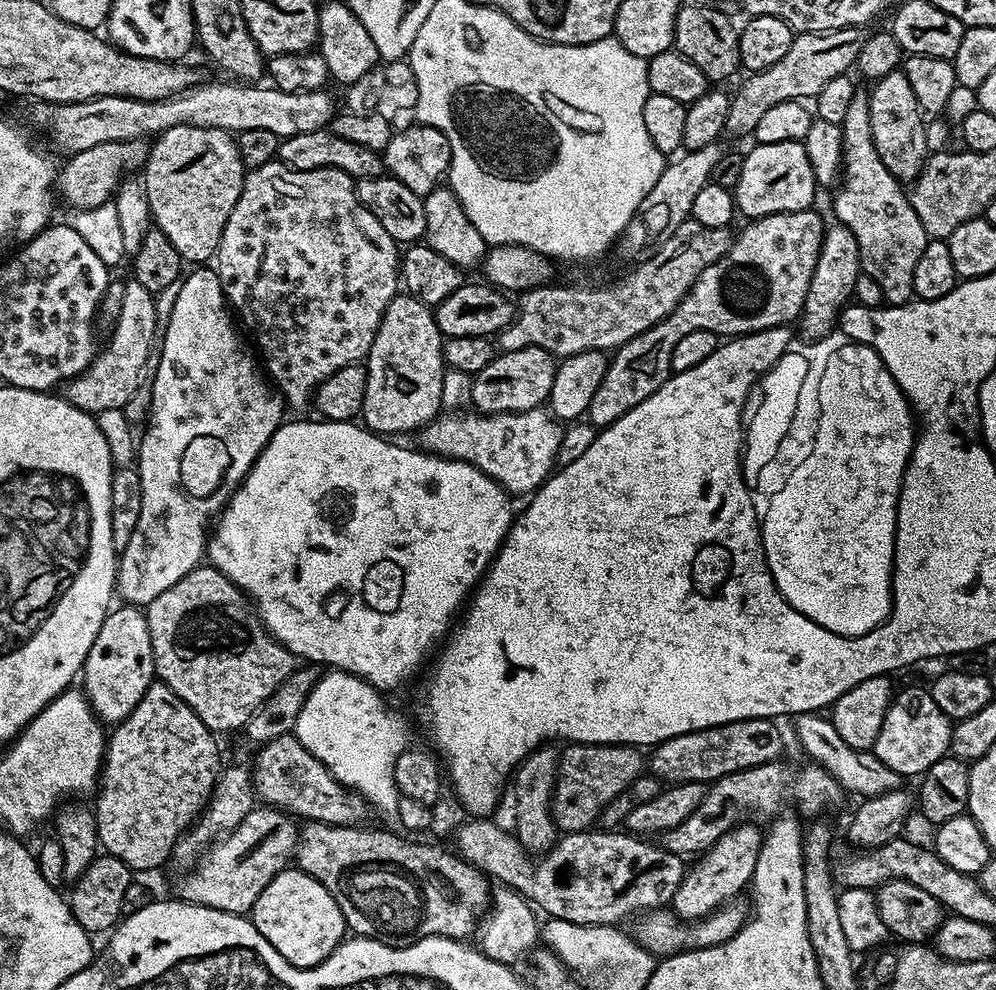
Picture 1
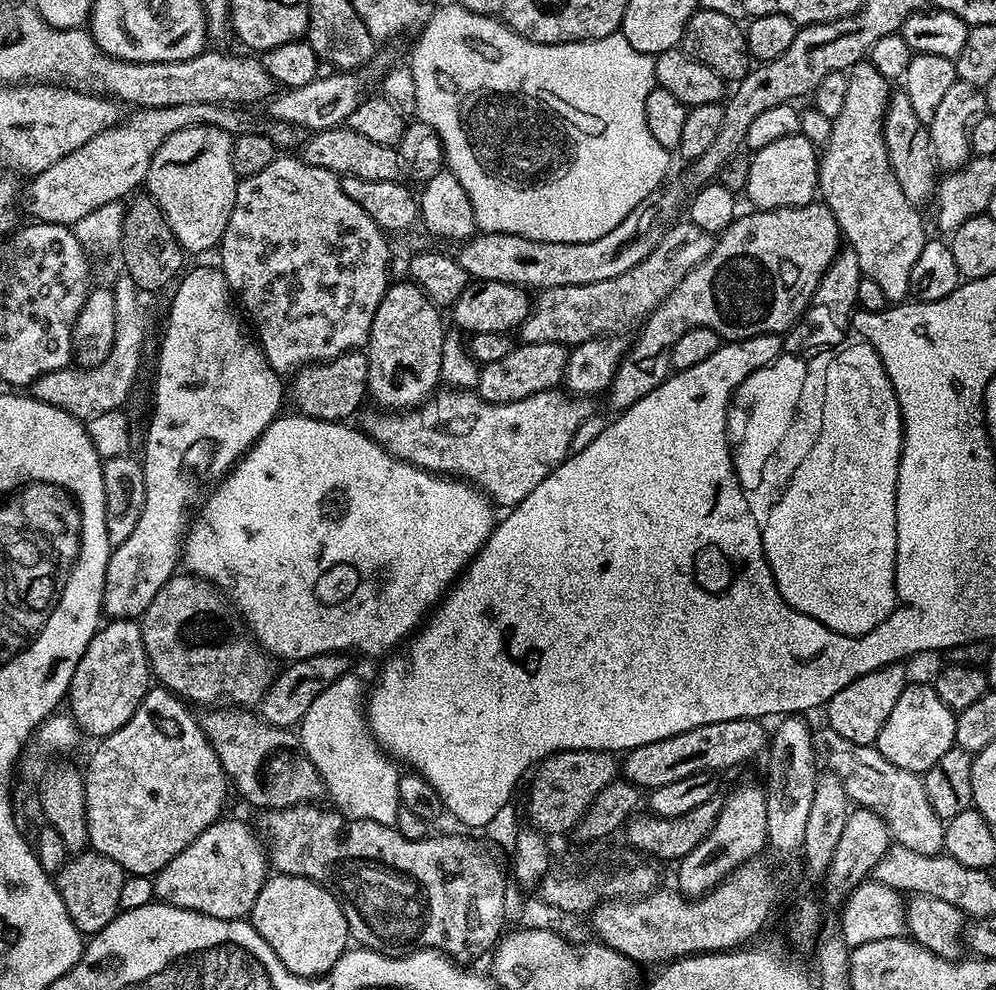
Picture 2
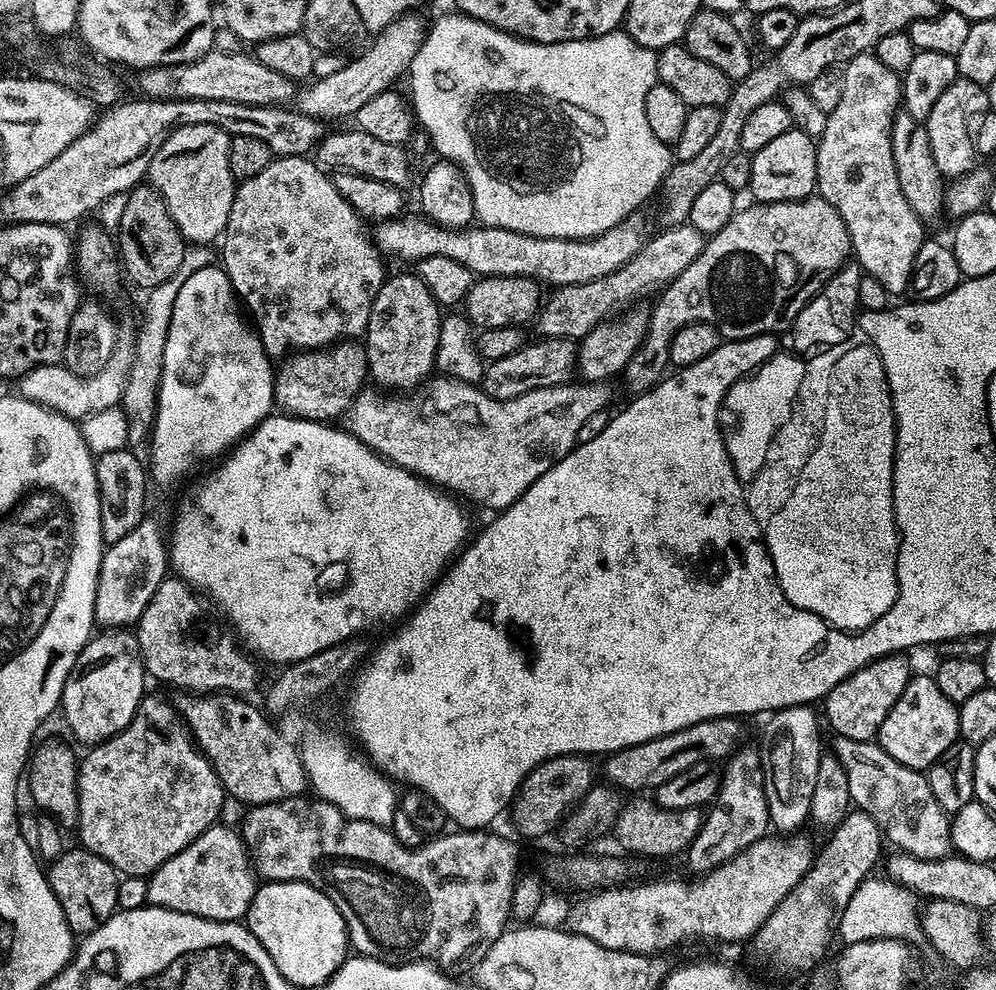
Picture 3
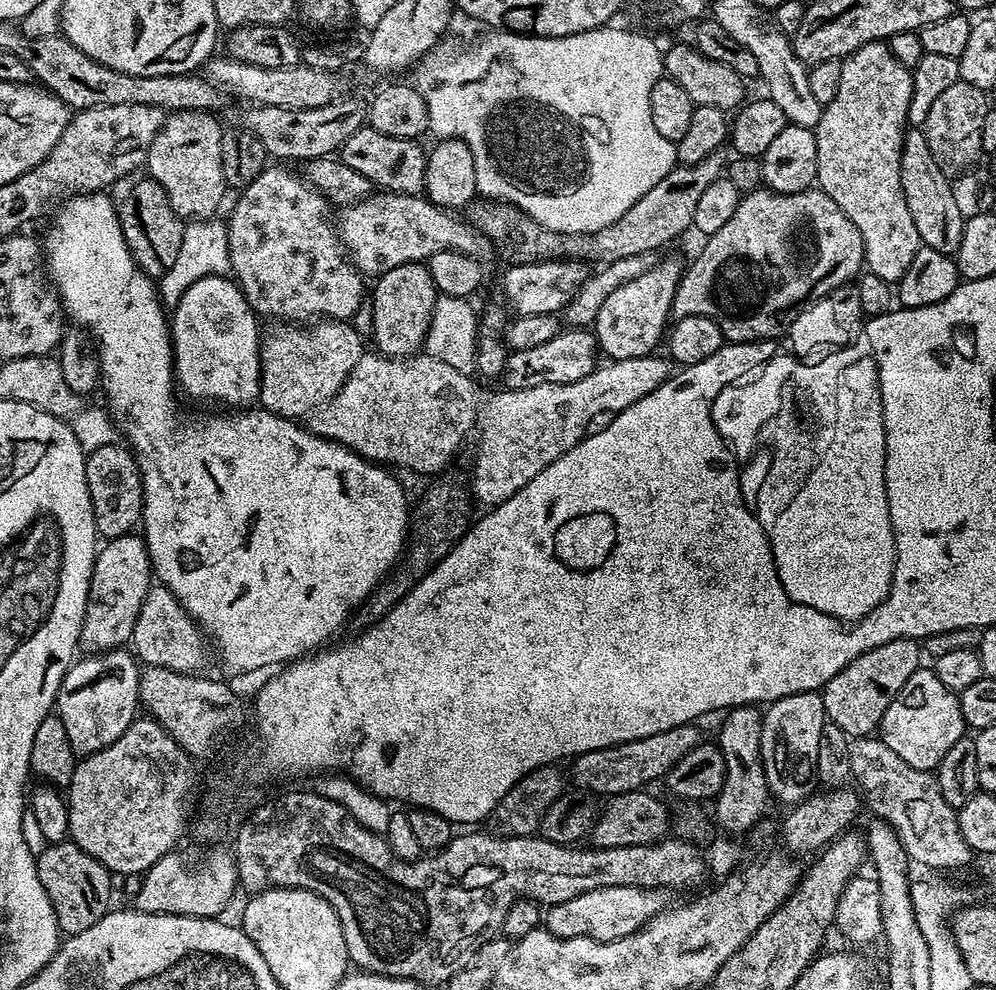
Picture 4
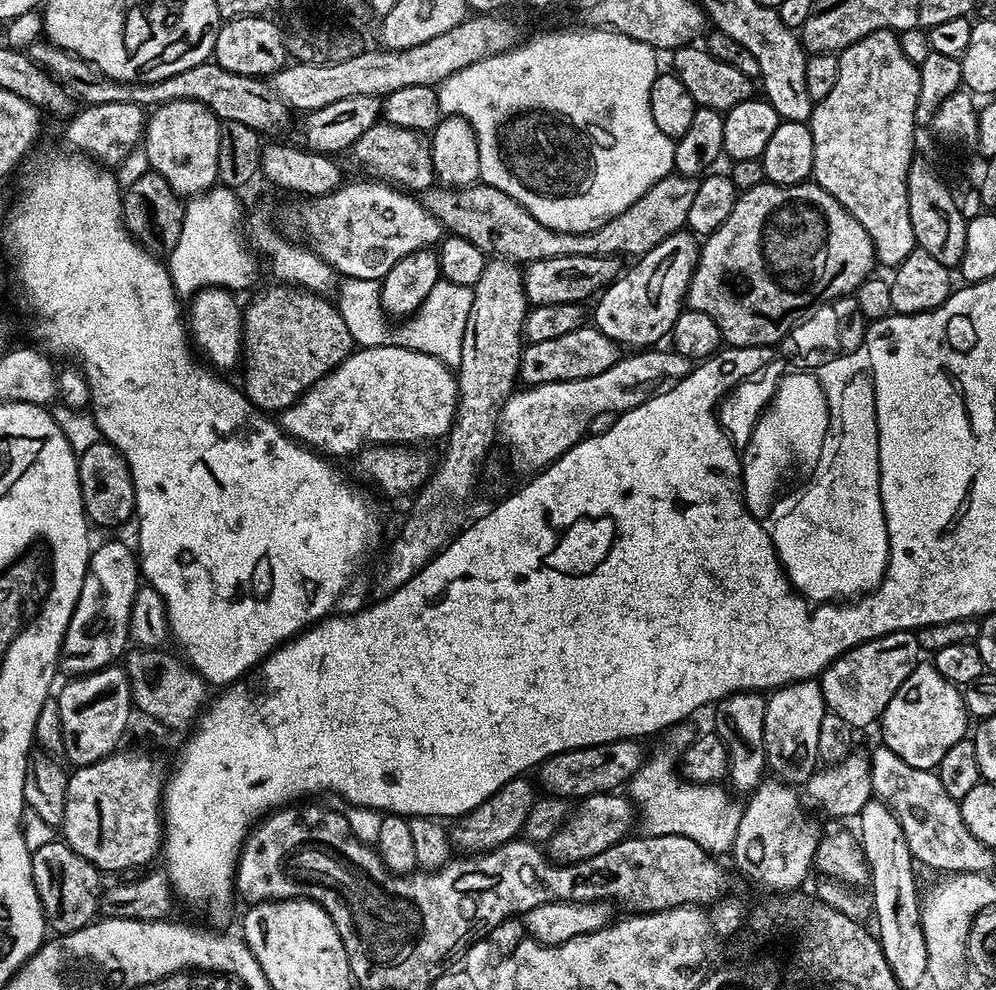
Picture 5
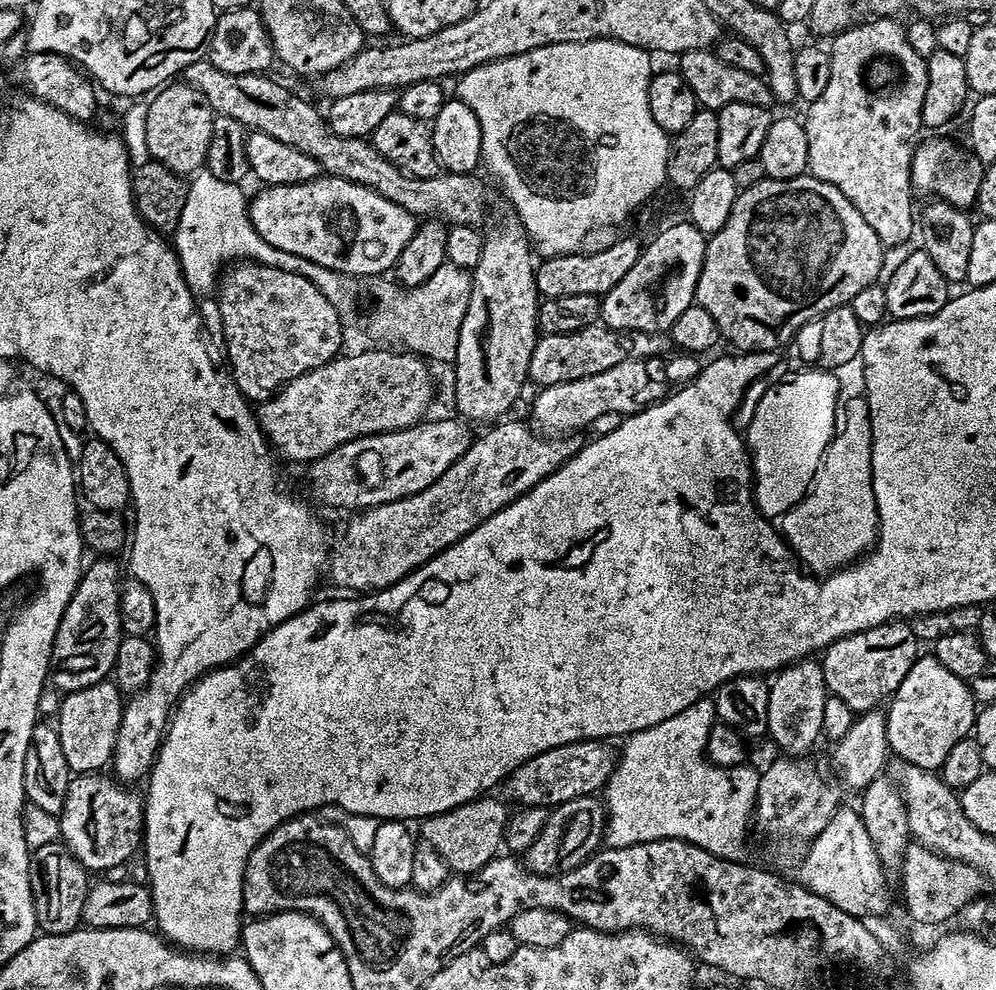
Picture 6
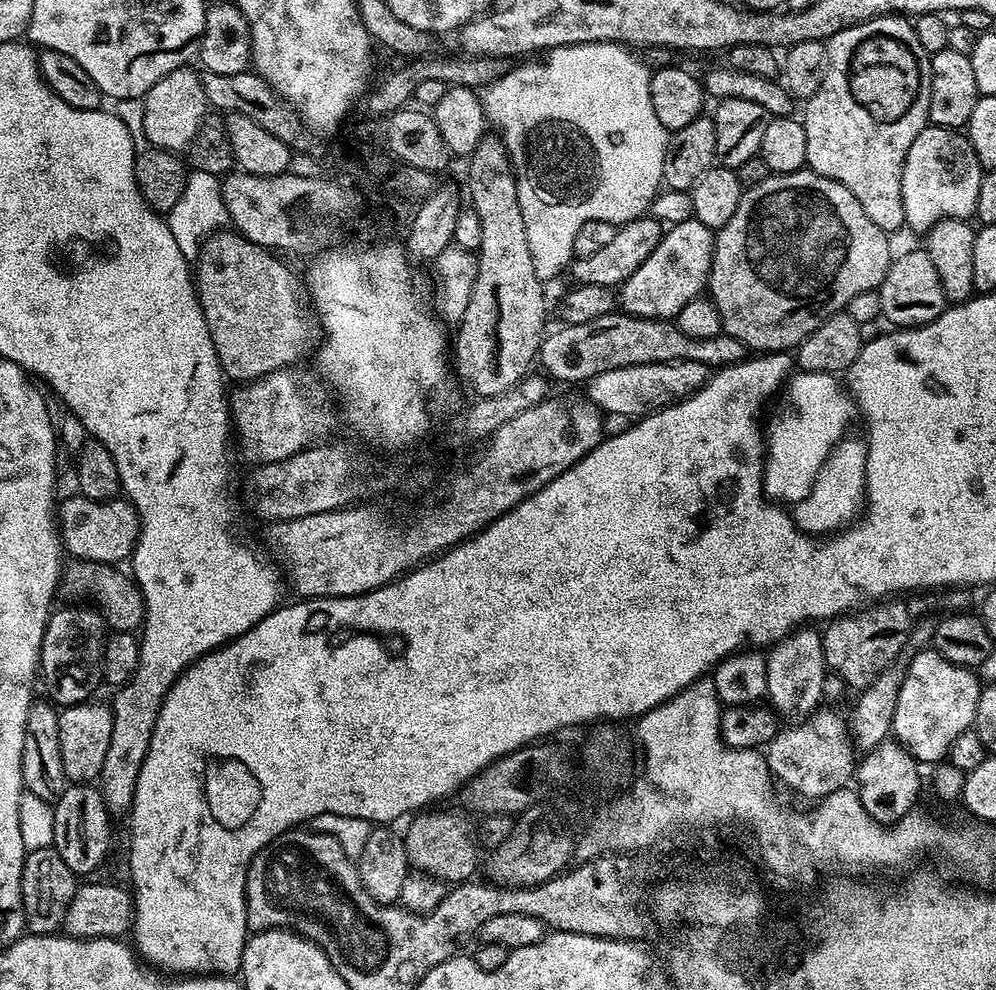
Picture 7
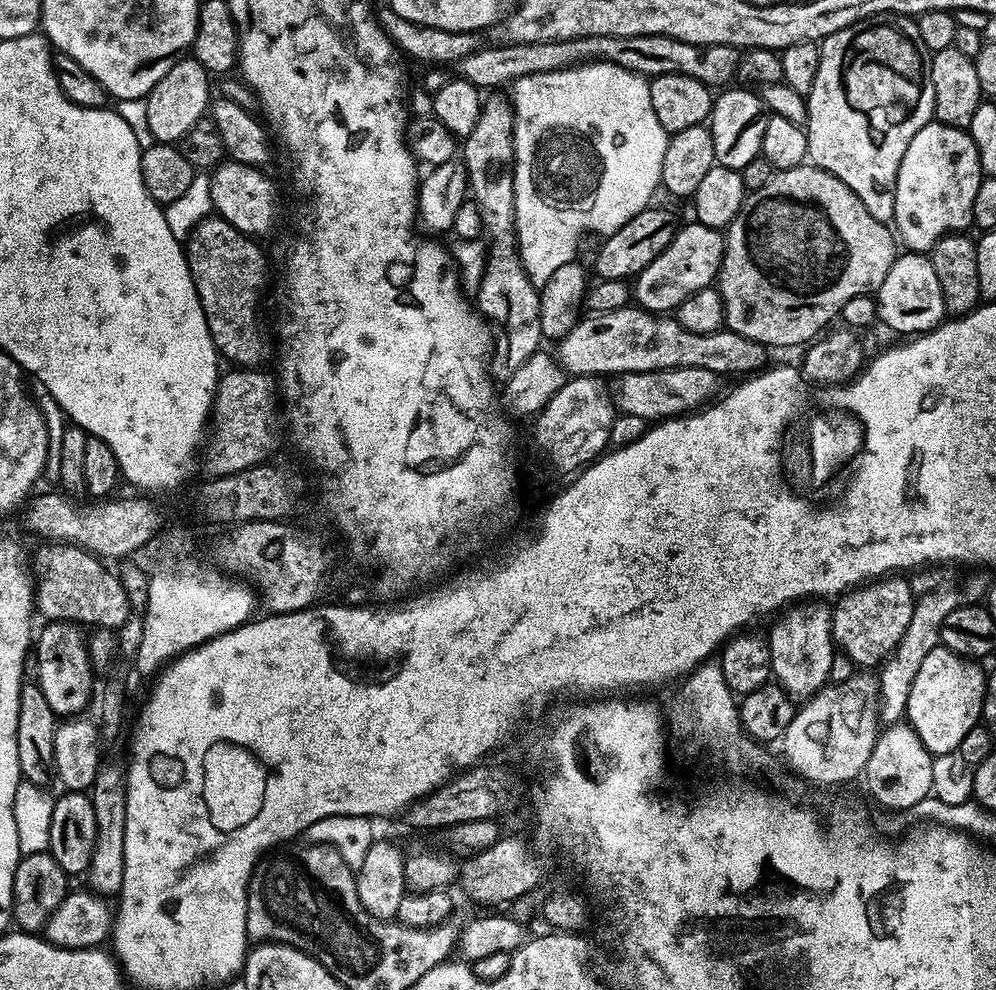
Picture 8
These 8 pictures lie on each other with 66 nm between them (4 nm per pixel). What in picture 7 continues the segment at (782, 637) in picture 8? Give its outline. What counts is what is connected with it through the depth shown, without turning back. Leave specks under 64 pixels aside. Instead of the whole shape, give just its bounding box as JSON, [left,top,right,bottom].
[767,626,826,722]

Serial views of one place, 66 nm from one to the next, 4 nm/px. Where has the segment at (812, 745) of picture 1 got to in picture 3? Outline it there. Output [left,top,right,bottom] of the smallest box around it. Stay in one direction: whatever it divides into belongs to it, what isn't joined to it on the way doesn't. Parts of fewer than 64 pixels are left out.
[834,736,953,860]

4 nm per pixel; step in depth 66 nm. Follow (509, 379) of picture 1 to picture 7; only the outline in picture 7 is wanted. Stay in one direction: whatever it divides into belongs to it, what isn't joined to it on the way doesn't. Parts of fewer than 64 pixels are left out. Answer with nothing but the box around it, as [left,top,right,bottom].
[538,310,746,384]

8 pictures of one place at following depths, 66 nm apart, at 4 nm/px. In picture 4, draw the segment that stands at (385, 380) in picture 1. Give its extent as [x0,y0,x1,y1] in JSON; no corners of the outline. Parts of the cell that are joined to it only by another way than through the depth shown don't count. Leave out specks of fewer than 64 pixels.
[370,263,438,358]

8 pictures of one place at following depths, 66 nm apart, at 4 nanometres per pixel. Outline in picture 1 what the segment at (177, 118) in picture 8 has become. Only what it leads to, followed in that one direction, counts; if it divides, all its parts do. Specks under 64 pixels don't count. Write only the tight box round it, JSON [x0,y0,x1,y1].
[142,124,246,266]

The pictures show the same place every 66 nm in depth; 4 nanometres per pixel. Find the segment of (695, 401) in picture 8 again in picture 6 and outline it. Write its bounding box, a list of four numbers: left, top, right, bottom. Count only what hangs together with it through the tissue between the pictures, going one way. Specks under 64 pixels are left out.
[532,354,702,434]

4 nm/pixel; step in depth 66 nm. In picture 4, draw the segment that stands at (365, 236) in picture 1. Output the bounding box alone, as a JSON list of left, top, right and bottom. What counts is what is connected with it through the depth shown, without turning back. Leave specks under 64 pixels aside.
[226,167,366,322]

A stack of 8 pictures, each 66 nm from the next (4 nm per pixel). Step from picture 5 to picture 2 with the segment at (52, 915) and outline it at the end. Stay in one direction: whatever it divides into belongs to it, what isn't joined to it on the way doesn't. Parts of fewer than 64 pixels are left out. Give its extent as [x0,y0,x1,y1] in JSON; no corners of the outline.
[54,850,125,934]

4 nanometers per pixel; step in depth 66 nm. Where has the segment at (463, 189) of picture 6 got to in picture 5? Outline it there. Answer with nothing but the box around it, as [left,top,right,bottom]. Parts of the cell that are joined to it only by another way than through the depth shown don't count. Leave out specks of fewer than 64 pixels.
[26,42,699,266]

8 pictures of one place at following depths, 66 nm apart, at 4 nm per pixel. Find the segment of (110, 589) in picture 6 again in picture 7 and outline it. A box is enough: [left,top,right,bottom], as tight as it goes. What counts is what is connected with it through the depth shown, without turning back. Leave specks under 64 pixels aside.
[40,606,106,706]

